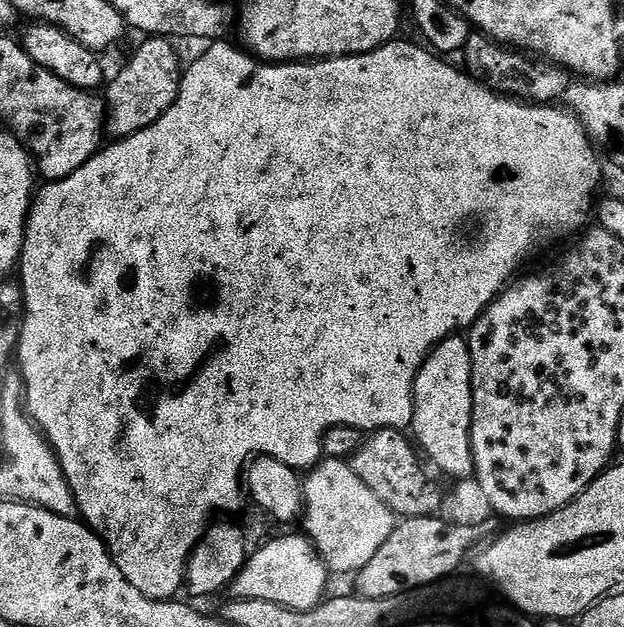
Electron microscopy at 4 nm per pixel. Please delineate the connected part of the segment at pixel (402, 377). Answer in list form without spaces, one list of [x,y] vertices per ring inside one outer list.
[[[395,38],[389,44],[359,56],[319,58],[313,62],[259,62],[251,53],[245,50],[237,52],[227,42],[211,43],[207,47],[210,49],[199,60],[188,64],[183,71],[176,102],[158,121],[124,140],[107,143],[84,167],[76,170],[76,174],[63,180],[43,183],[33,197],[30,216],[26,219],[26,237],[22,243],[20,261],[20,283],[26,303],[26,317],[16,353],[16,368],[24,385],[24,407],[62,468],[62,476],[71,488],[72,502],[78,507],[77,515],[87,528],[102,537],[120,574],[124,574],[126,581],[136,586],[136,590],[140,590],[140,594],[144,594],[149,600],[169,600],[177,597],[178,591],[183,591],[186,564],[190,561],[190,553],[194,551],[195,538],[201,537],[214,508],[218,512],[226,512],[237,506],[238,488],[240,492],[240,481],[247,461],[257,455],[274,456],[292,469],[309,470],[323,459],[322,436],[336,426],[343,424],[363,430],[409,429],[414,423],[414,379],[418,377],[423,362],[430,357],[434,345],[475,324],[483,310],[519,275],[518,267],[537,248],[554,244],[573,232],[581,233],[591,223],[589,220],[592,220],[592,213],[596,208],[594,191],[603,183],[602,161],[599,160],[582,121],[573,112],[562,106],[527,104],[520,100],[511,100],[509,96],[499,96],[494,89],[486,87],[479,80],[473,80],[461,67],[453,68],[446,61],[449,59],[435,54],[429,47],[421,43],[409,44],[402,39]]]

